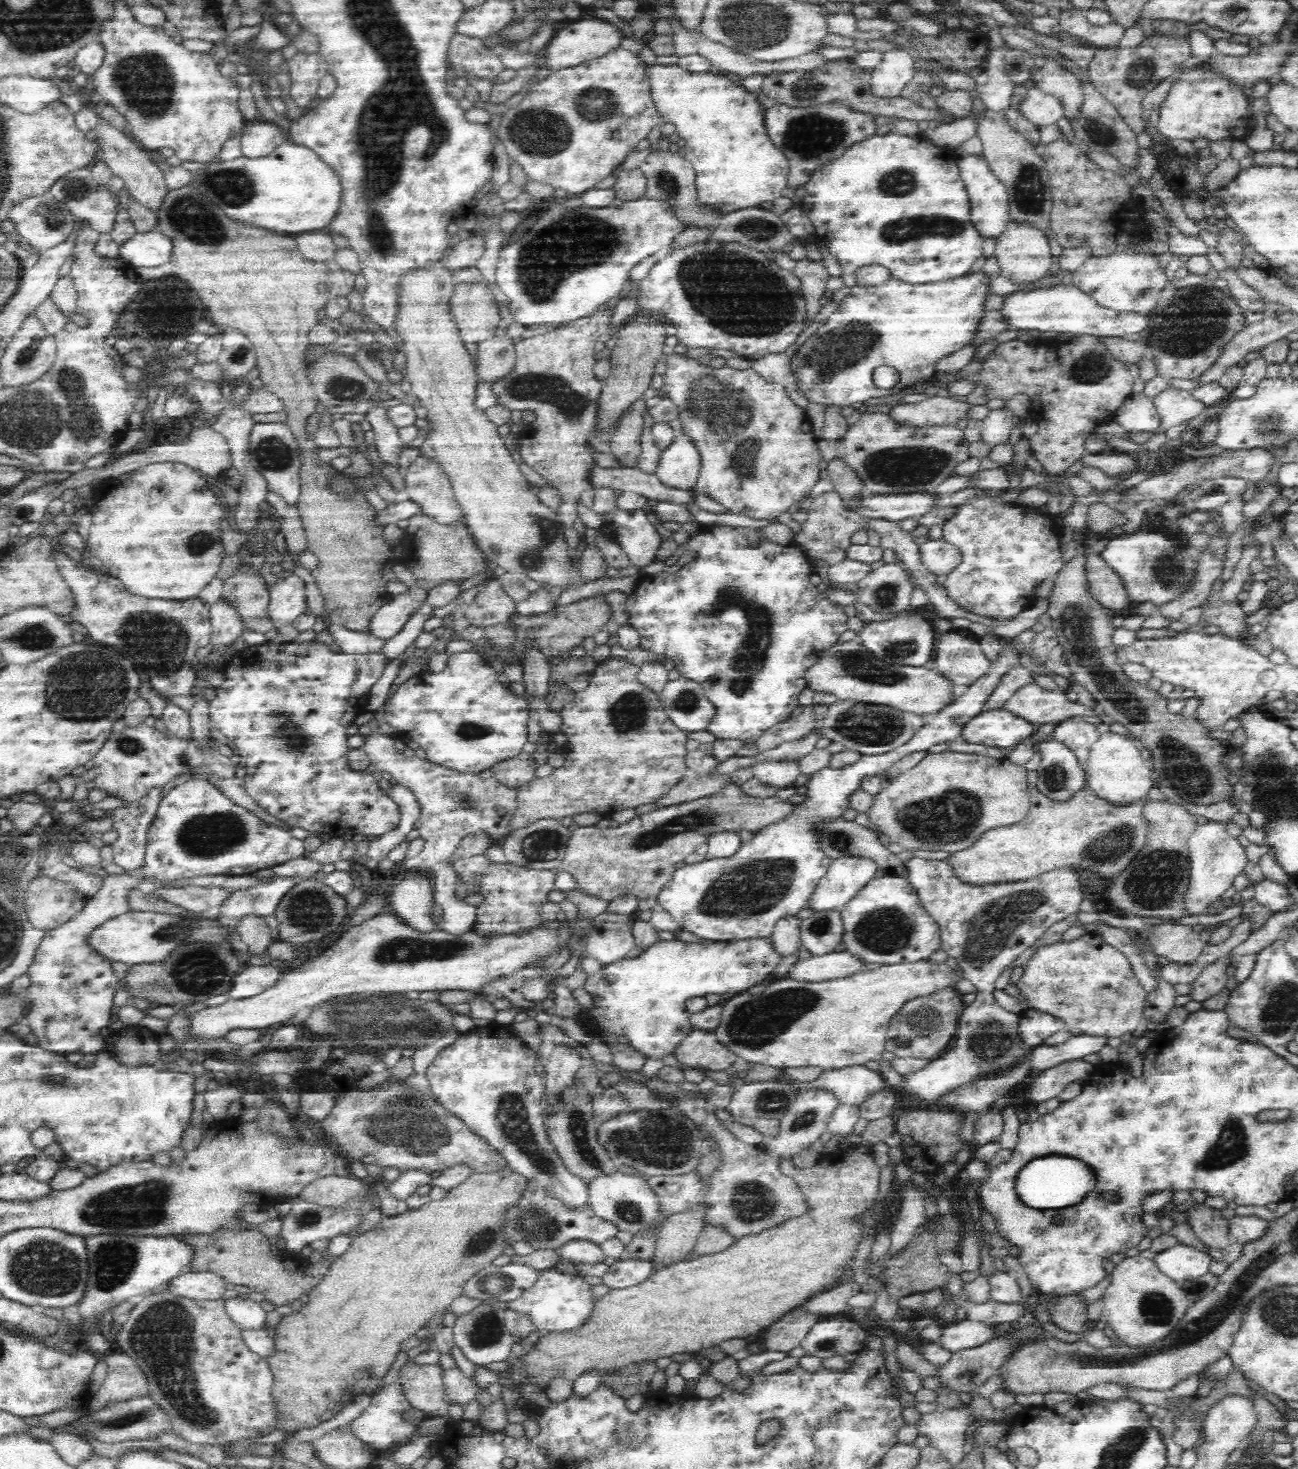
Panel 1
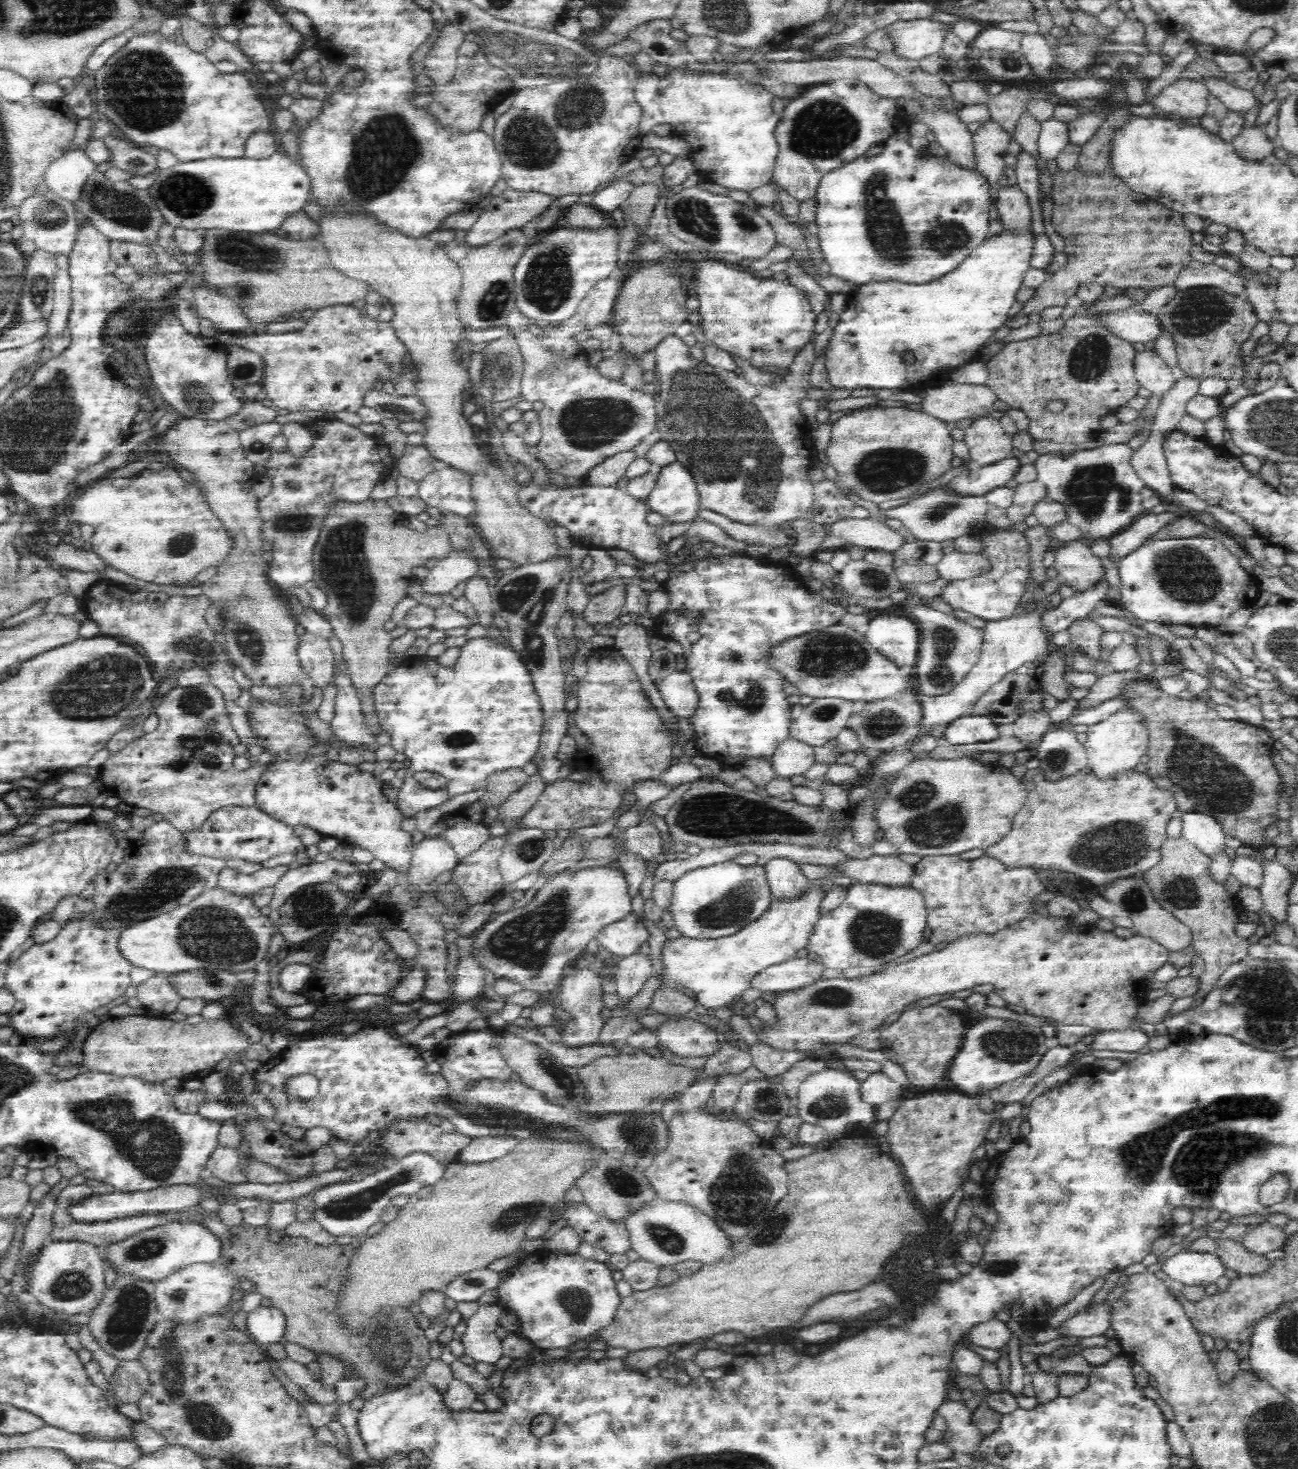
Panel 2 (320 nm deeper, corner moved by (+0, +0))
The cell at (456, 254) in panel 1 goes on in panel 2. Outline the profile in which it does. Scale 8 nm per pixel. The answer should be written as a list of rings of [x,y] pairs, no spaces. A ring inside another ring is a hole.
[[[508,188],[501,196],[494,197],[490,202],[483,205],[483,212],[478,221],[467,231],[468,234],[466,234],[463,243],[468,249],[487,246],[490,242],[504,236],[506,232],[523,228],[526,224],[534,221],[546,212],[553,202],[554,199],[550,199],[541,192],[522,192]]]

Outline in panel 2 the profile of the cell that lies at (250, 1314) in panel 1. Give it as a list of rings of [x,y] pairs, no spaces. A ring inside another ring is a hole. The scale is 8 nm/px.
[[[260,1306],[246,1316],[246,1332],[263,1345],[279,1342],[285,1326],[285,1316],[273,1307]]]

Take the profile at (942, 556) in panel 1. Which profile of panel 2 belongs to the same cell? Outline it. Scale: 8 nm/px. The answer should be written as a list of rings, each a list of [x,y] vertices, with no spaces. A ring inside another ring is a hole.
[[[948,552],[943,553],[941,561],[935,564],[939,578],[952,582],[986,573],[989,561],[981,553]]]

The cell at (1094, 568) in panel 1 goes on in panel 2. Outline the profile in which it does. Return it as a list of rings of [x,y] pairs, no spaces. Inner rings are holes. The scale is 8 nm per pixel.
[[[1080,539],[1063,543],[1056,550],[1057,576],[1075,592],[1088,592],[1106,579],[1102,560],[1092,553],[1091,545]]]

